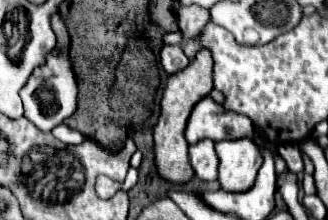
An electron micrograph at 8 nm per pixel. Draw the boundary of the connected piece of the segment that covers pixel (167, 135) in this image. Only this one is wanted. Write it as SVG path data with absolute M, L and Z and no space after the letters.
M199 52L197 58L181 72L177 72L177 76L171 76L165 92L163 92L163 100L161 100L161 116L159 122L153 128L153 154L155 154L155 168L159 172L161 178L165 178L167 182L173 184L187 184L193 178L193 168L189 164L189 154L187 154L187 142L185 142L185 124L187 118L193 110L193 106L207 96L207 92L213 88L211 82L211 54L209 52Z

